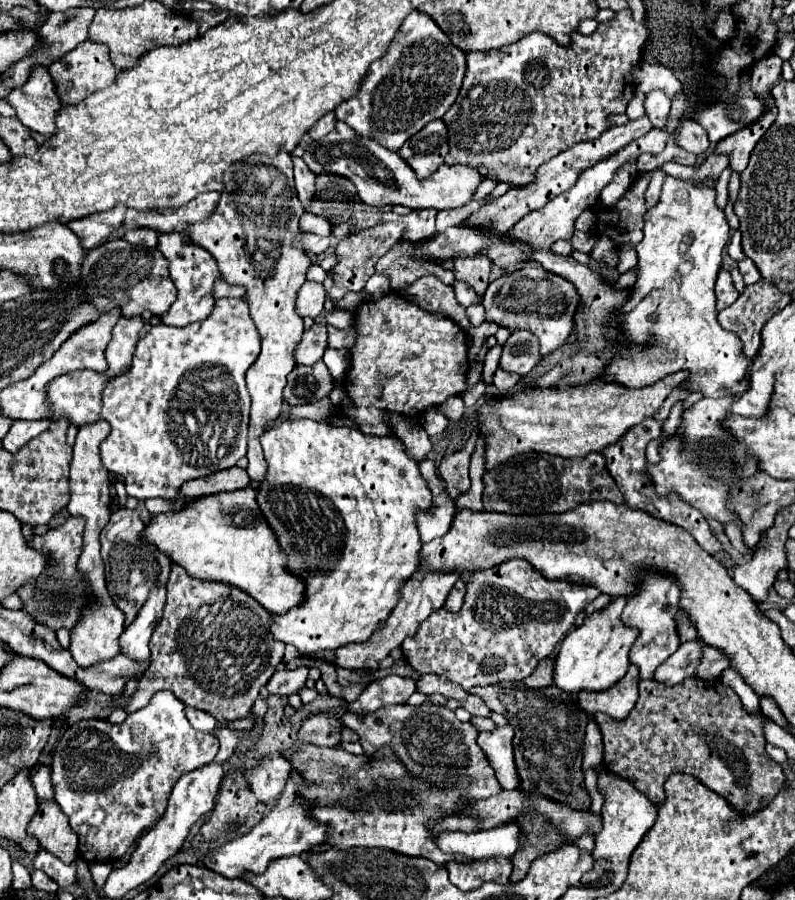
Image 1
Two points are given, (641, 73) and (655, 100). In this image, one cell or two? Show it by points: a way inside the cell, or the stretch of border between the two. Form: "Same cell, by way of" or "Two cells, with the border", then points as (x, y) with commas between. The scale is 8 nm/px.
Two cells, with the border (646, 94), (650, 93), (650, 91), (654, 91), (654, 89), (661, 89), (662, 91), (666, 92), (666, 95), (668, 95), (668, 97), (671, 100)

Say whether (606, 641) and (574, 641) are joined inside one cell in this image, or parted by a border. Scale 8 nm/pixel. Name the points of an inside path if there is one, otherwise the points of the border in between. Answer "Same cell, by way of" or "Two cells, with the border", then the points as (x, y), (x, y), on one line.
Same cell, by way of (590, 631)

